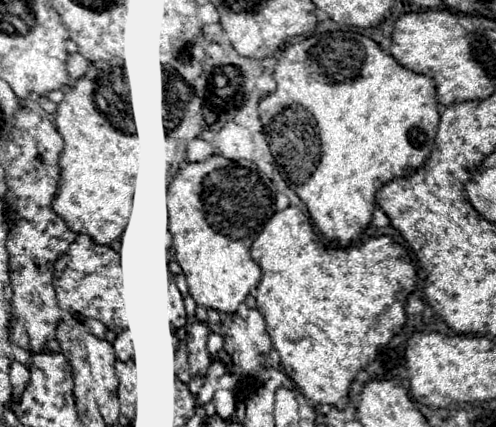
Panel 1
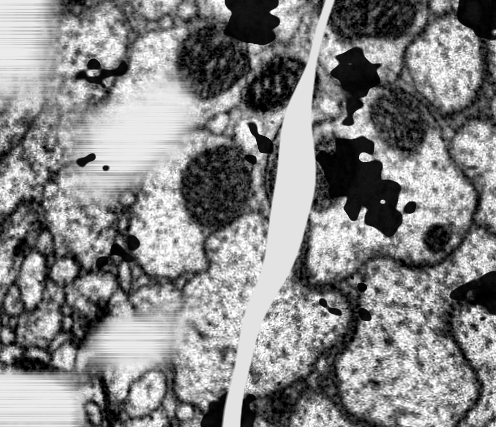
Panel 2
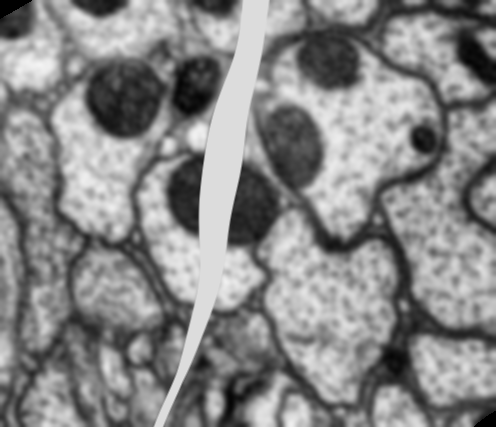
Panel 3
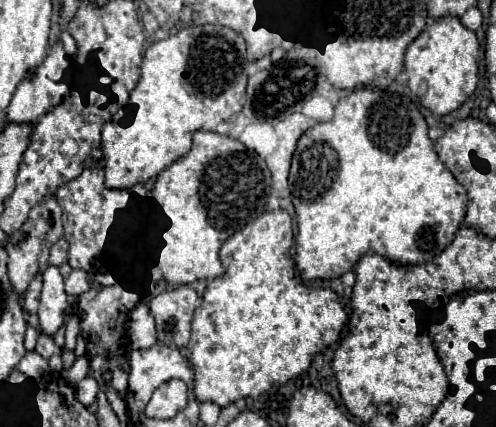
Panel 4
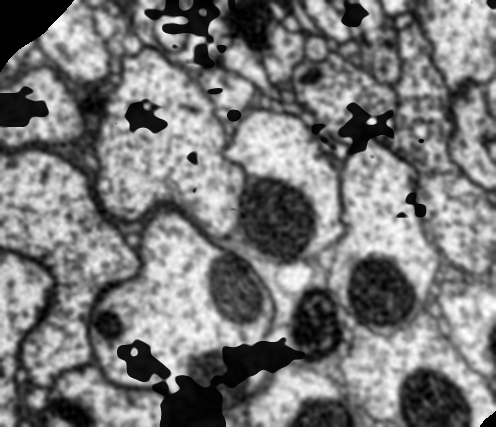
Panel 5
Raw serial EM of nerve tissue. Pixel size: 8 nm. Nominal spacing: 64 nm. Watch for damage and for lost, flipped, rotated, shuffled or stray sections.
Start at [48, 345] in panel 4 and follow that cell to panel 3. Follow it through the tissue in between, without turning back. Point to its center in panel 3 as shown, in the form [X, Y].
[150, 406]

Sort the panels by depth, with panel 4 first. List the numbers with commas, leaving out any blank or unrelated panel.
4, 5, 2, 3, 1

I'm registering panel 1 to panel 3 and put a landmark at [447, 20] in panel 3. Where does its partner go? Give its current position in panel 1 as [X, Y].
[461, 21]

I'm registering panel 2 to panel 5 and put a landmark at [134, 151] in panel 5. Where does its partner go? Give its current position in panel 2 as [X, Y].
[285, 340]

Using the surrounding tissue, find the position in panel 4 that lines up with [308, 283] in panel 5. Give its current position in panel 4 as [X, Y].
[257, 122]

